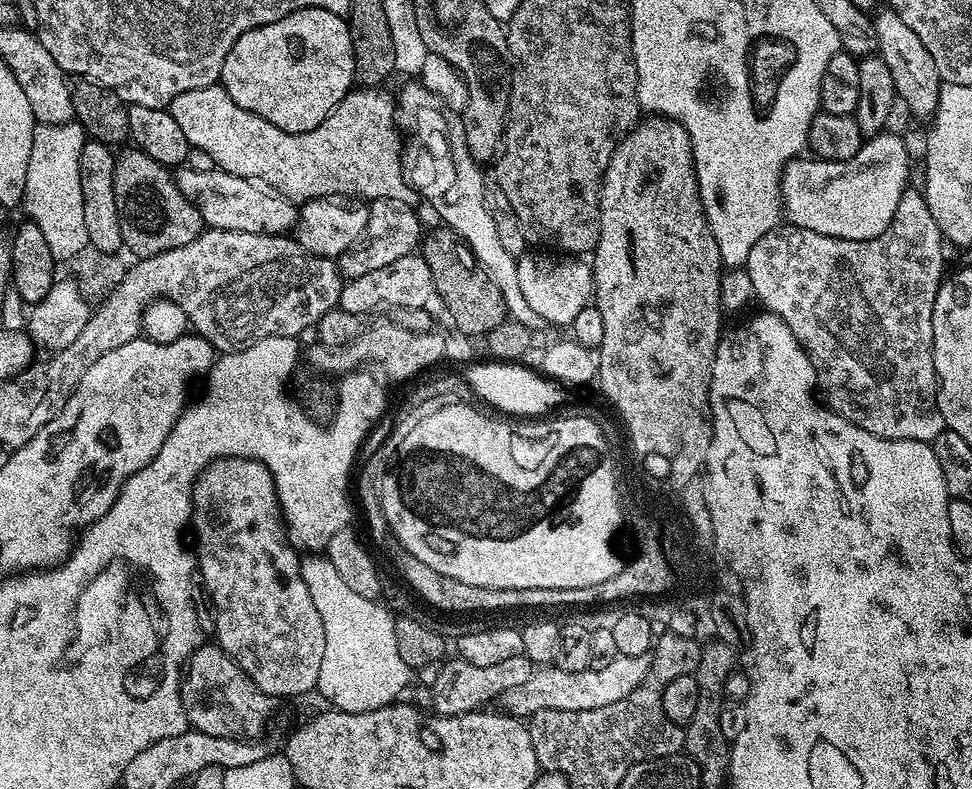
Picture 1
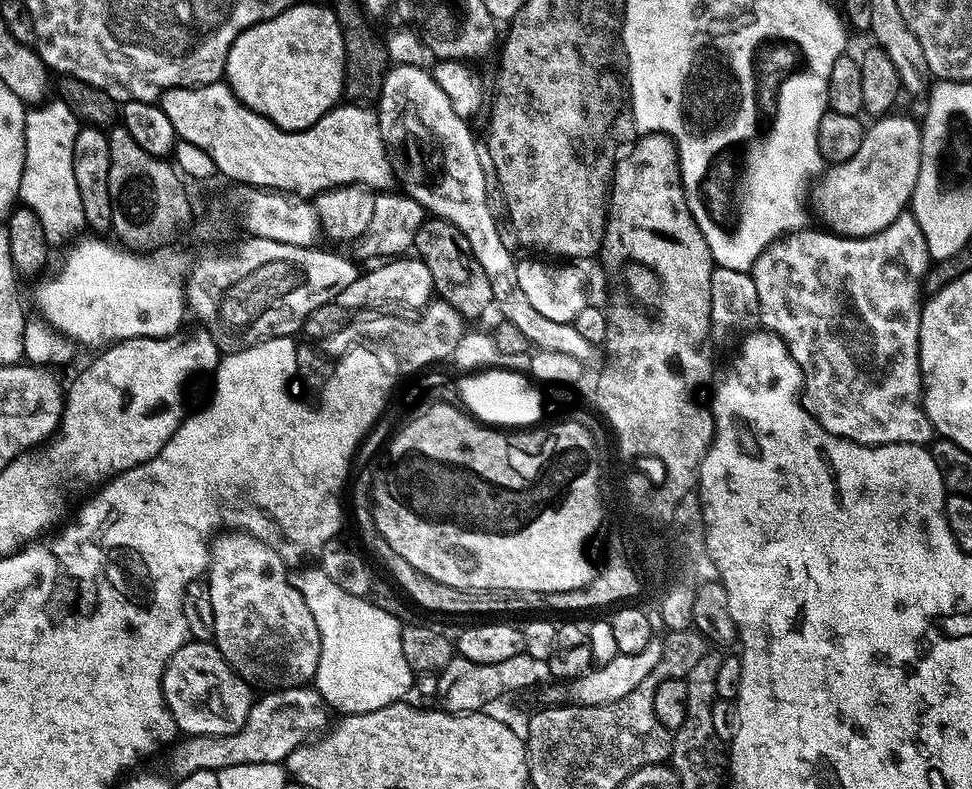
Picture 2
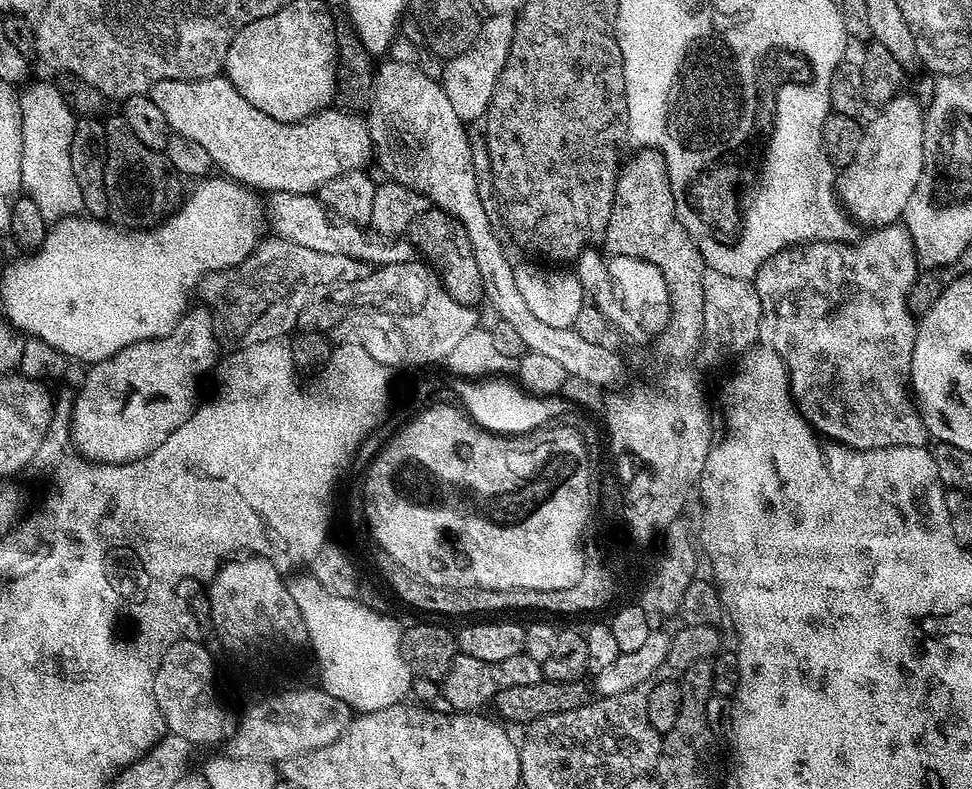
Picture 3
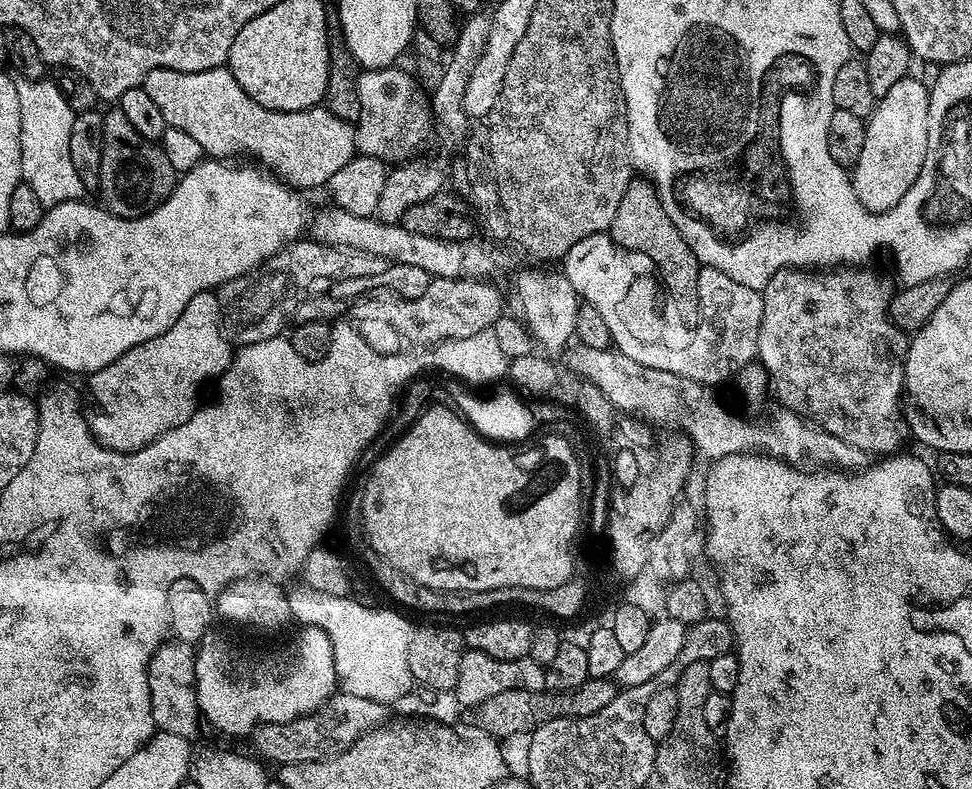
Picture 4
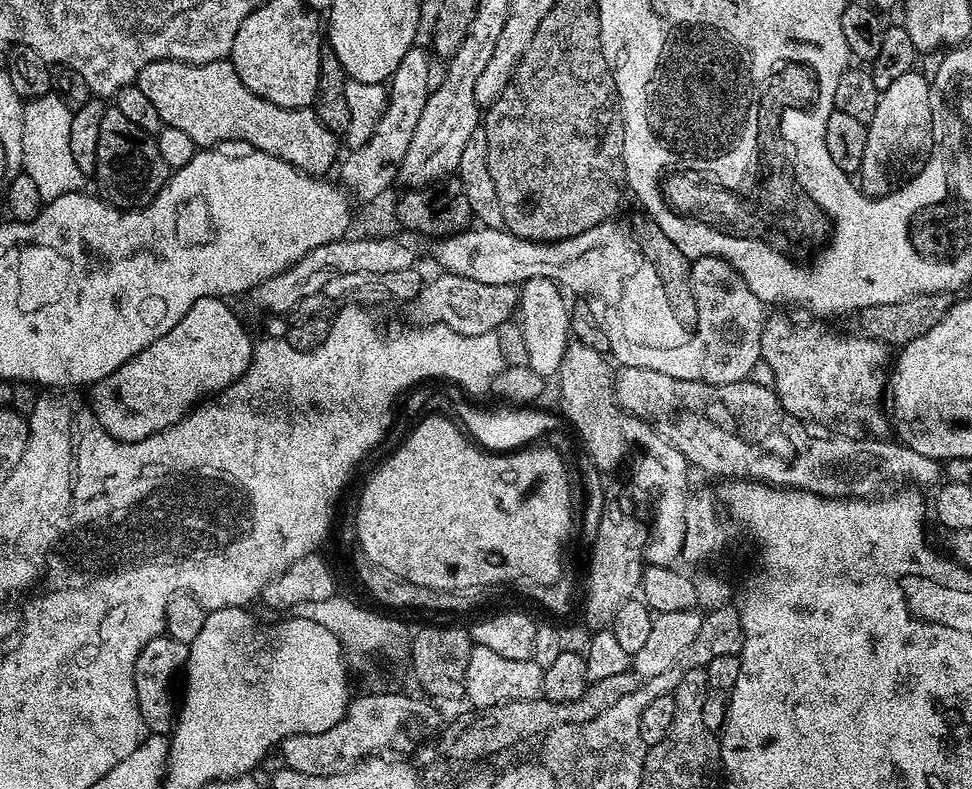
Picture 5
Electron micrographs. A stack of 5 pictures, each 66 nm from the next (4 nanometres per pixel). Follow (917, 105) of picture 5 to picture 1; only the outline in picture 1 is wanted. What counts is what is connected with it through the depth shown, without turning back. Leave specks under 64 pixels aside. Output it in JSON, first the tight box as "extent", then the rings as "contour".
{"extent":[781,132,910,241],"contour":[[[883,132],[869,137],[858,154],[846,160],[822,160],[799,156],[789,160],[781,172],[781,195],[785,219],[793,226],[808,229],[827,237],[866,241],[882,234],[893,220],[898,202],[907,189],[910,158],[905,142],[896,134]]]}

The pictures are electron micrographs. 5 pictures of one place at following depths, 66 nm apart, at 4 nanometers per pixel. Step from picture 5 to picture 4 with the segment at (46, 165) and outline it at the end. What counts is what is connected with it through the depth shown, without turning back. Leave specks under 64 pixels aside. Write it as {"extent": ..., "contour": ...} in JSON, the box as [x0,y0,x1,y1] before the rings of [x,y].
{"extent":[16,78,86,209],"contour":[[[48,78],[38,80],[16,80],[18,90],[18,110],[22,122],[22,174],[23,183],[34,190],[38,202],[42,202],[45,209],[50,209],[56,204],[70,202],[71,200],[84,200],[86,189],[82,178],[78,178],[78,170],[74,170],[74,161],[70,158],[70,126],[74,126],[76,113],[70,110],[66,98],[62,98],[62,90]]]}

